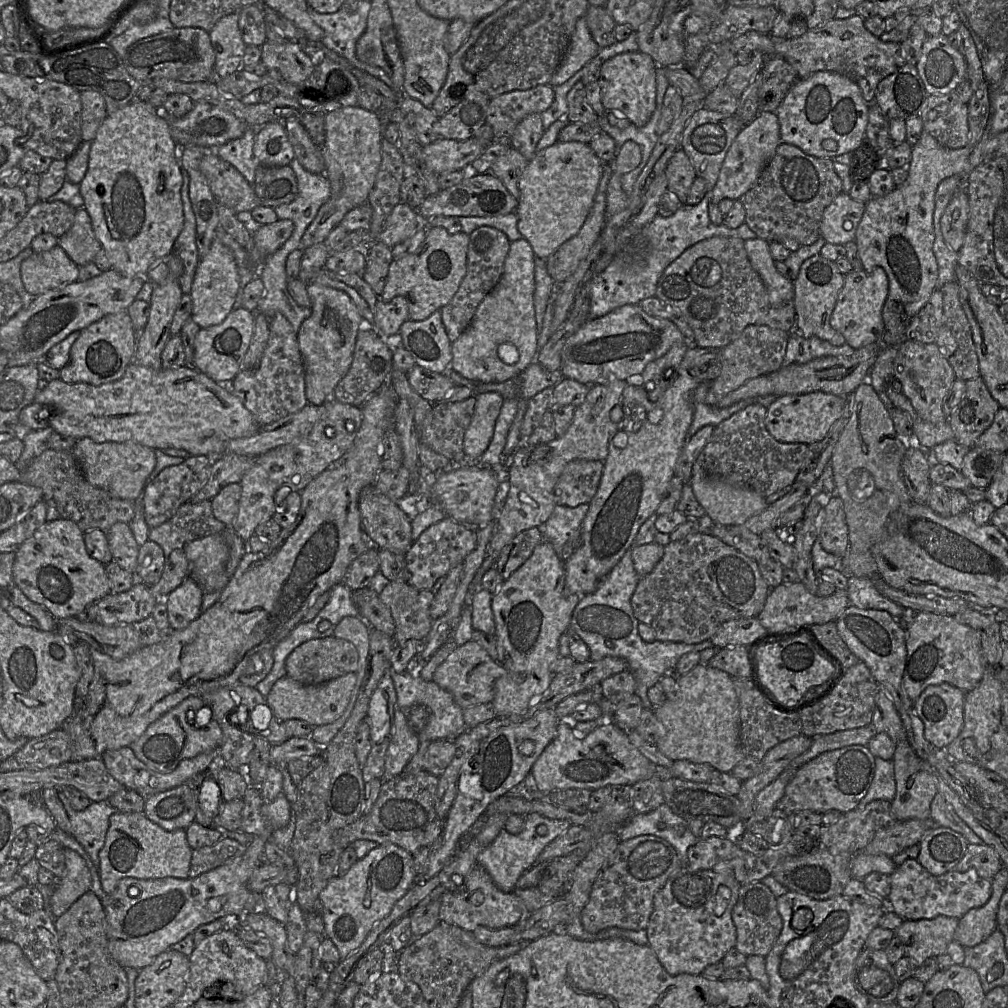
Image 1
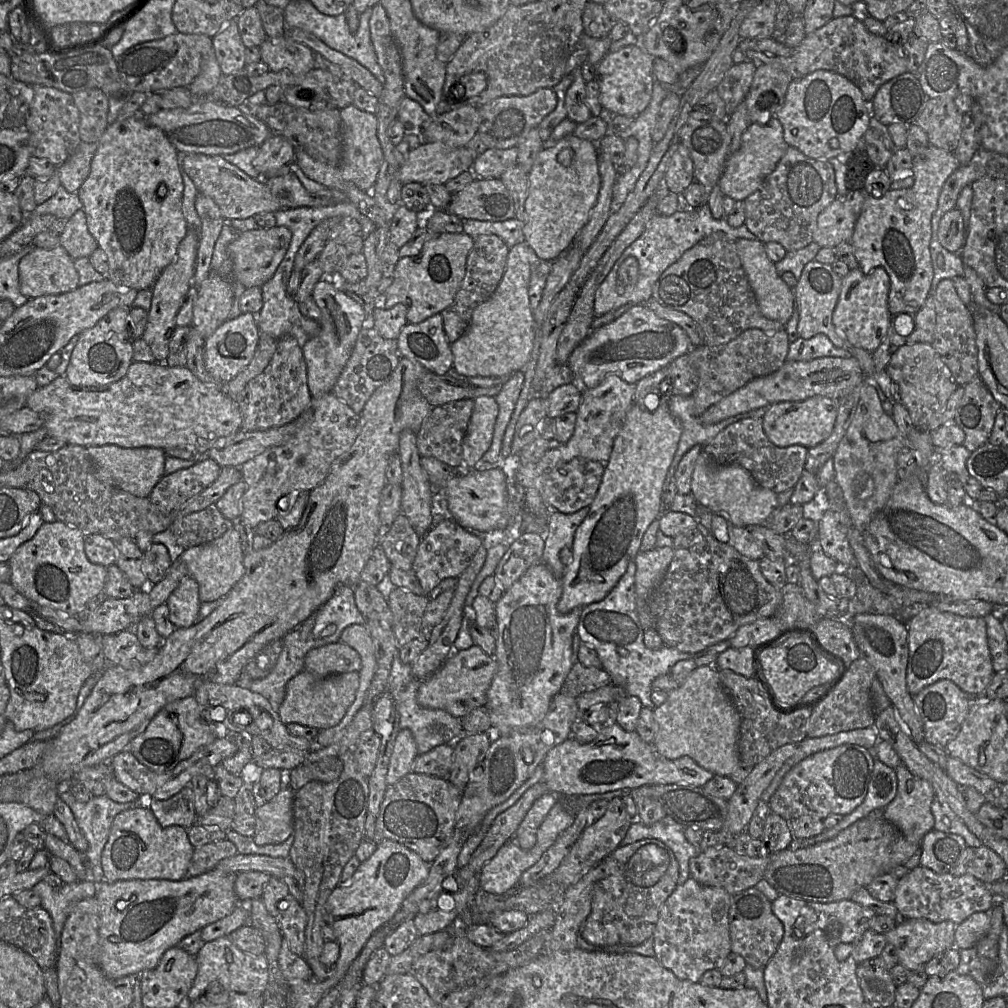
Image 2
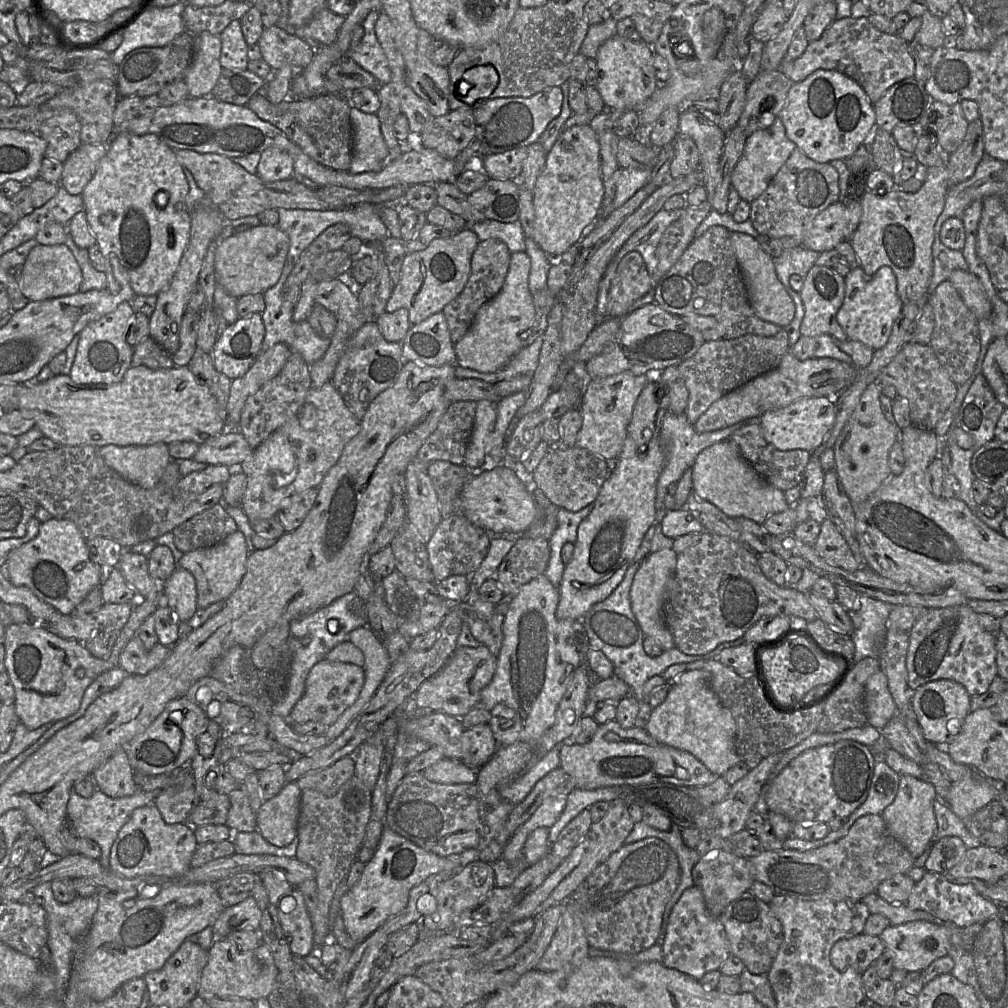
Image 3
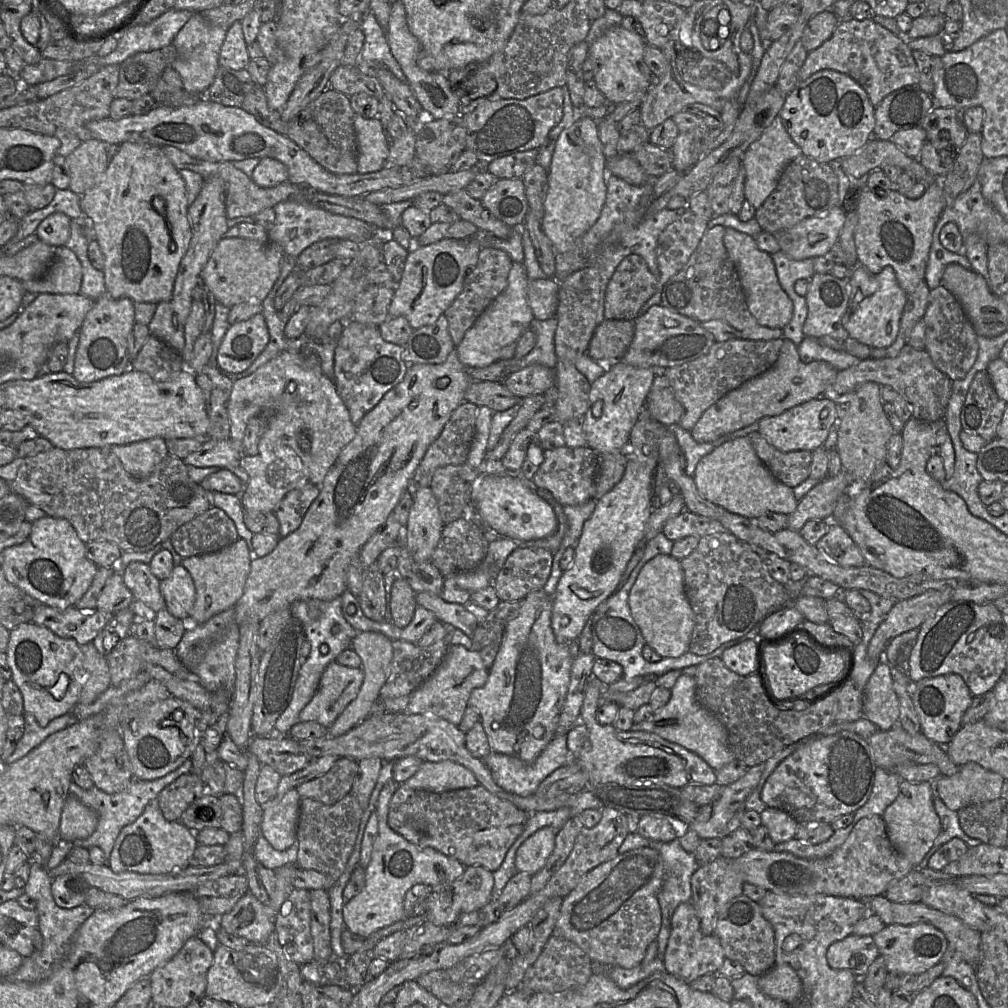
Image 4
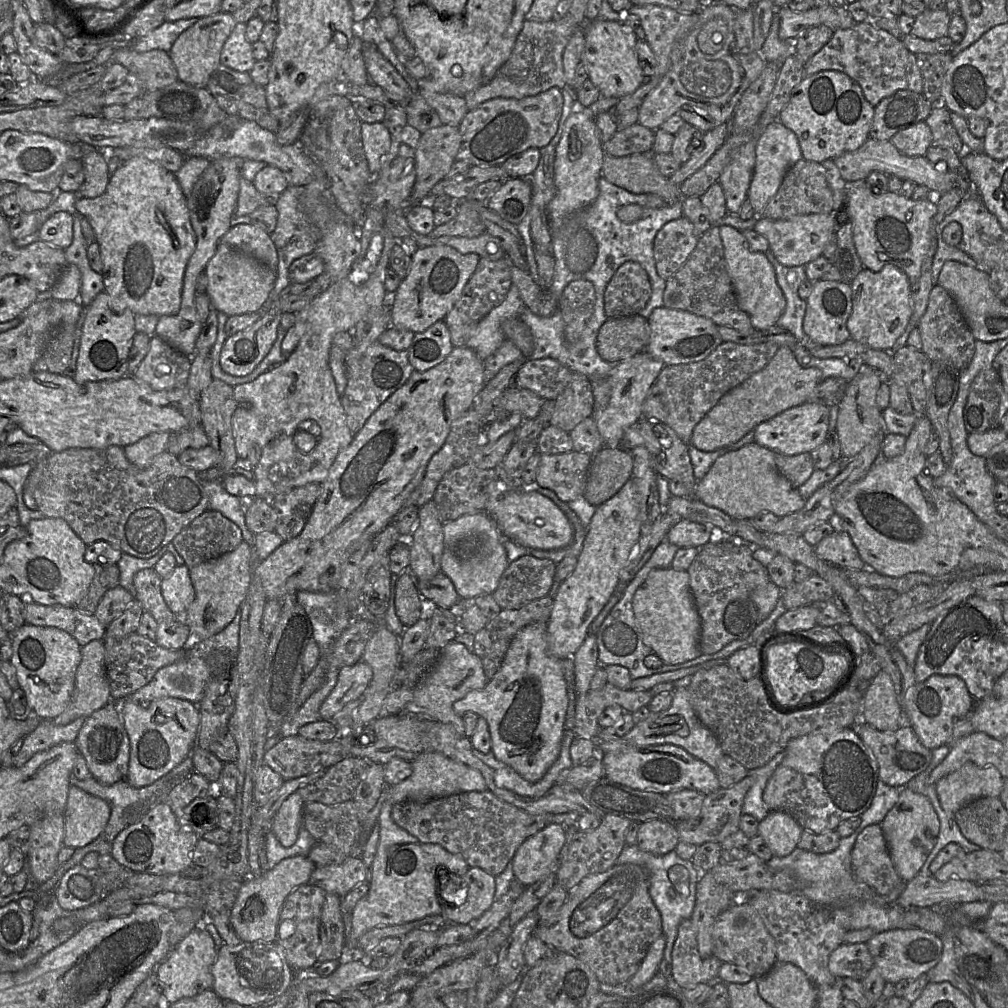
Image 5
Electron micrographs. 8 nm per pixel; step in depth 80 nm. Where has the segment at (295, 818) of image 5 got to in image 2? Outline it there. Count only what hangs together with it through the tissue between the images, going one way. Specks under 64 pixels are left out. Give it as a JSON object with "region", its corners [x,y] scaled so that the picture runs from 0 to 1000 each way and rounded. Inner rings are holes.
{"region":[[[282,781],[271,793],[254,801],[254,823],[250,829],[254,837],[277,837],[292,825],[292,788],[288,781]]]}

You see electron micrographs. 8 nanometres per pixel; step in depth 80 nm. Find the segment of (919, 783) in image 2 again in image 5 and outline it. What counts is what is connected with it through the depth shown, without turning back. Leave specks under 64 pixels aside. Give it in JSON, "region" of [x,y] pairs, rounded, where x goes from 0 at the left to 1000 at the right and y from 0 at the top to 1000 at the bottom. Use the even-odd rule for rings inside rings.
{"region":[[[900,781],[894,782],[891,795],[874,815],[874,820],[889,865],[898,875],[906,872],[914,864],[933,825],[933,814],[923,794]]]}

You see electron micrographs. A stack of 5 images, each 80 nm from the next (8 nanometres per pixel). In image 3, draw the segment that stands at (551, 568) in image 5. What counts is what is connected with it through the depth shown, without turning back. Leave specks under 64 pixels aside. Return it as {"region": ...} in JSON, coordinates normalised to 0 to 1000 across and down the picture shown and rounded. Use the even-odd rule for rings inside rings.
{"region":[[[513,532],[490,572],[501,592],[509,592],[518,581],[540,569],[545,554],[544,536]]]}

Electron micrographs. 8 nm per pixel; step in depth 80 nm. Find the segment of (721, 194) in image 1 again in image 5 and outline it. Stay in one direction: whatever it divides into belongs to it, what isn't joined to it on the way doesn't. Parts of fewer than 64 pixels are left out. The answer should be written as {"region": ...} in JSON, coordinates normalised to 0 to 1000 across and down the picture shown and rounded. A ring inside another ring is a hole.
{"region":[[[773,118],[764,122],[752,135],[750,143],[749,166],[741,191],[749,213],[756,214],[763,198],[771,191],[781,170],[797,157],[791,135]]]}

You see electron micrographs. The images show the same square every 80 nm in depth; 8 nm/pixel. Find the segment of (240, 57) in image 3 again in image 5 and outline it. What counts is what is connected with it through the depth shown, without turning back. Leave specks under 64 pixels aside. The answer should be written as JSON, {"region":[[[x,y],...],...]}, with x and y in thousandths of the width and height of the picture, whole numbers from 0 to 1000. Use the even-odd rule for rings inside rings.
{"region":[[[234,23],[221,44],[218,63],[237,71],[248,71],[253,61],[250,44],[244,38],[244,23]]]}

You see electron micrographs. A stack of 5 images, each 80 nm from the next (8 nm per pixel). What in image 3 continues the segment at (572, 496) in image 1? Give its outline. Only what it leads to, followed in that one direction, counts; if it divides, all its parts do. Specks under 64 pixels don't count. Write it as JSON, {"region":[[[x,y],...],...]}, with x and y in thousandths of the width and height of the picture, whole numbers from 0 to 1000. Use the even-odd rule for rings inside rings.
{"region":[[[570,441],[548,442],[527,471],[527,481],[553,503],[572,508],[589,499],[603,472],[603,460],[597,453]]]}

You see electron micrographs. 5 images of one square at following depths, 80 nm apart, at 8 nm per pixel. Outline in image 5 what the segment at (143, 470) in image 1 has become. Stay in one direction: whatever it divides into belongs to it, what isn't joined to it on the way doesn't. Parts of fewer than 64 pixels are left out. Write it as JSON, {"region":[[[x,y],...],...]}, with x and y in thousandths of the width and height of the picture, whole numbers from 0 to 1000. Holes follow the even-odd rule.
{"region":[[[167,429],[151,430],[137,438],[123,443],[123,449],[129,459],[137,464],[144,464],[155,452],[166,447],[169,431]]]}

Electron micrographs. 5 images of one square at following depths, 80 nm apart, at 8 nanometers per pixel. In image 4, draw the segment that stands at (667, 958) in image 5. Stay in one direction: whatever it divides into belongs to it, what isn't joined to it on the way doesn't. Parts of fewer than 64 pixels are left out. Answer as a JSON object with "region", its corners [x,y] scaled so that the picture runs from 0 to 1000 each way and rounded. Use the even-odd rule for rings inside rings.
{"region":[[[623,826],[613,846],[618,847],[622,844],[635,840],[644,840],[653,844],[657,850],[659,858],[659,874],[652,891],[656,902],[656,921],[652,929],[653,946],[652,948],[659,951],[660,941],[663,936],[666,923],[666,910],[672,901],[678,895],[686,894],[686,869],[693,860],[688,846],[681,845],[675,838],[673,831],[666,835],[647,834],[637,830],[634,826]]]}

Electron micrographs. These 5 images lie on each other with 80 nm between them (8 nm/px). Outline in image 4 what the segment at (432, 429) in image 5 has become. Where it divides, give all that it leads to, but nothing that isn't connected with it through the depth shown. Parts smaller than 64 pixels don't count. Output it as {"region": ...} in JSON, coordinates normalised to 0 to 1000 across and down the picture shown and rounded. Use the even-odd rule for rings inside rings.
{"region":[[[452,347],[448,348],[444,352],[442,358],[438,361],[408,361],[405,363],[401,376],[394,383],[386,387],[380,393],[378,398],[360,414],[354,423],[352,434],[339,445],[332,459],[324,468],[320,478],[316,482],[316,491],[303,510],[298,523],[288,531],[278,534],[272,546],[264,552],[251,552],[241,589],[231,602],[233,616],[236,620],[240,620],[244,616],[259,617],[268,608],[288,601],[295,595],[315,594],[319,596],[327,596],[338,591],[344,585],[343,566],[347,558],[357,549],[359,543],[390,509],[400,489],[407,485],[410,479],[410,472],[424,445],[436,434],[449,408],[461,398],[461,389],[467,379],[468,375],[464,372],[462,363],[455,357]]]}

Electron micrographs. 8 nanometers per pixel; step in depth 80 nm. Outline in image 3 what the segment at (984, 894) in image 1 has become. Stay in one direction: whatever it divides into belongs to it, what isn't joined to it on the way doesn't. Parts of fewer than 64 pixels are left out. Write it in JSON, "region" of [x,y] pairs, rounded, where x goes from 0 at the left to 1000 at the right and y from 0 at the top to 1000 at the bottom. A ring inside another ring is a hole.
{"region":[[[919,864],[898,896],[905,903],[916,903],[926,908],[936,917],[946,917],[957,921],[967,916],[977,917],[988,909],[996,909],[990,896],[974,889],[964,877],[947,877],[938,867]]]}

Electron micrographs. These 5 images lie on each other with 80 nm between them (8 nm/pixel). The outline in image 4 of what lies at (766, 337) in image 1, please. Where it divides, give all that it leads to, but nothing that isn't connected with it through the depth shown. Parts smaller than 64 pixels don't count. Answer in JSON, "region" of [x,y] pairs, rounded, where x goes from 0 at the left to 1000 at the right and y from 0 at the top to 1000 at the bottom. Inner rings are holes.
{"region":[[[778,334],[768,337],[726,336],[709,339],[703,349],[686,359],[656,367],[678,402],[679,411],[674,422],[686,428],[696,411],[717,393],[731,386],[740,378],[764,366],[772,356]]]}

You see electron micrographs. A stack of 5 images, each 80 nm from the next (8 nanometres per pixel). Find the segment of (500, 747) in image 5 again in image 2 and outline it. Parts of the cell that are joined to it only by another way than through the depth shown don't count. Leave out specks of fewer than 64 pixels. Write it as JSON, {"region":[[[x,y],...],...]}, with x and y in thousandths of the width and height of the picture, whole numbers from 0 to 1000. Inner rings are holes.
{"region":[[[536,558],[527,562],[505,584],[501,585],[498,592],[491,598],[491,608],[493,617],[493,632],[492,632],[492,645],[491,654],[493,656],[493,667],[487,677],[486,683],[483,686],[482,701],[485,706],[487,716],[487,728],[500,729],[508,726],[510,723],[524,720],[531,720],[542,709],[546,697],[550,690],[554,688],[558,680],[564,669],[569,656],[567,650],[567,635],[571,627],[574,611],[578,602],[571,602],[562,609],[557,609],[553,605],[553,598],[558,590],[558,573],[552,572],[547,565],[539,559]]]}

